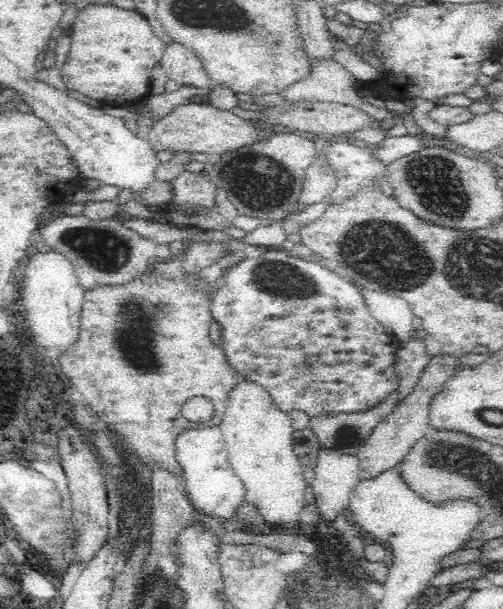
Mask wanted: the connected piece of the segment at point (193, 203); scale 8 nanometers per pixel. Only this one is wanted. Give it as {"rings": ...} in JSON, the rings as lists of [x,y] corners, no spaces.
{"rings":[[[191,172],[182,173],[173,180],[175,190],[175,204],[182,209],[196,209],[199,205],[203,208],[215,206],[216,192],[214,184],[208,181],[204,174]]]}

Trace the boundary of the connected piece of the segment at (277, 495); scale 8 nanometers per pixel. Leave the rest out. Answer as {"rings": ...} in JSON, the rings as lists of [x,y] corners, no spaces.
{"rings":[[[238,378],[235,386],[226,392],[226,410],[222,418],[222,434],[226,440],[226,448],[230,466],[245,484],[246,503],[258,505],[261,516],[269,523],[293,527],[298,524],[299,514],[306,506],[305,477],[303,468],[294,452],[292,420],[290,412],[276,403],[269,388],[262,382],[250,381],[250,378]]]}

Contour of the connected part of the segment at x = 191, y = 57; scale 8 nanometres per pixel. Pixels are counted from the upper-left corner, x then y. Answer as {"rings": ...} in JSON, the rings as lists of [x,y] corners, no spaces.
{"rings":[[[172,41],[165,48],[160,64],[170,79],[175,80],[179,86],[189,84],[203,89],[208,86],[211,78],[190,46]]]}

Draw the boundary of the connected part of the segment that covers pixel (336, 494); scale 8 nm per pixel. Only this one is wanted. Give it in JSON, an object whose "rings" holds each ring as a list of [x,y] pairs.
{"rings":[[[319,444],[314,460],[314,478],[311,484],[316,496],[315,506],[332,521],[339,513],[347,513],[349,500],[359,484],[360,465],[357,455],[352,456],[325,444]]]}

